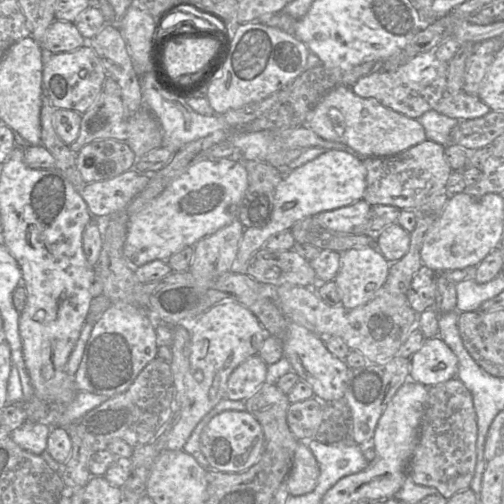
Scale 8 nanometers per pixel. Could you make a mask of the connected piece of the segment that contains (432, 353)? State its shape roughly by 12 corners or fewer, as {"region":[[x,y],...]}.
{"region":[[440,338],[410,358],[410,379],[432,387],[456,377],[458,358]]}

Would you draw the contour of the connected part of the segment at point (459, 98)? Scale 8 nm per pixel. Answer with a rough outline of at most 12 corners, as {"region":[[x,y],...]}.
{"region":[[463,90],[444,93],[433,109],[458,120],[491,110]]}

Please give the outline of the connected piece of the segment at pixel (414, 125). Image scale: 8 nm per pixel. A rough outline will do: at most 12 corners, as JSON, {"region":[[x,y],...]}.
{"region":[[339,84],[304,125],[358,156],[426,139],[420,122]]}

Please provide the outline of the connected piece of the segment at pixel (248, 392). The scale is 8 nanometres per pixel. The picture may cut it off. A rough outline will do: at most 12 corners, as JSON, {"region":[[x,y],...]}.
{"region":[[258,355],[229,376],[226,398],[246,400],[265,382]]}

